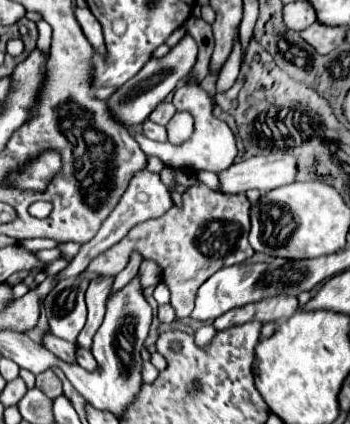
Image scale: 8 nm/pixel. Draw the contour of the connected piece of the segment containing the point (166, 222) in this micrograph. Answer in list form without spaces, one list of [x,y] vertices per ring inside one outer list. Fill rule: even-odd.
[[[196,182],[182,194],[182,200],[182,208],[174,206],[162,218],[146,220],[134,226],[126,238],[88,264],[88,272],[116,276],[122,268],[126,268],[132,252],[156,260],[162,266],[162,280],[172,292],[170,304],[176,310],[176,320],[190,316],[198,288],[214,272],[230,264],[242,264],[254,256],[254,250],[248,244],[250,202],[244,194],[220,194],[210,190],[206,184]]]

